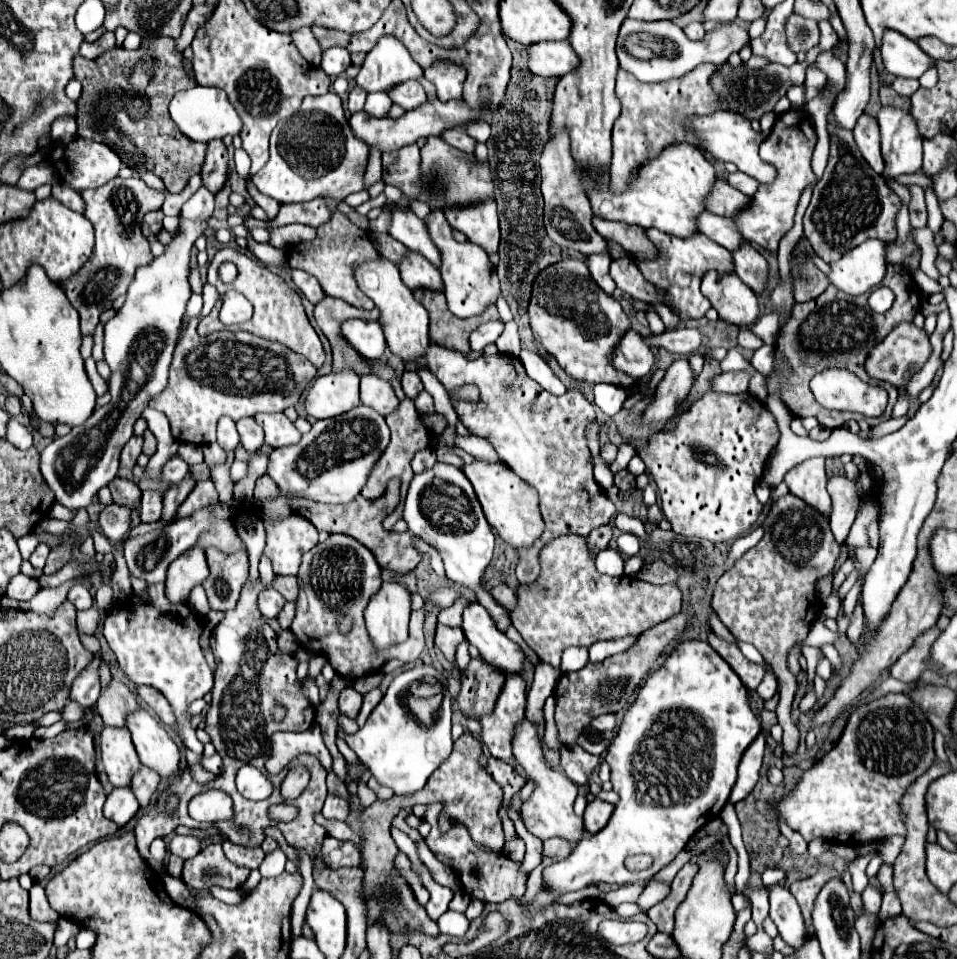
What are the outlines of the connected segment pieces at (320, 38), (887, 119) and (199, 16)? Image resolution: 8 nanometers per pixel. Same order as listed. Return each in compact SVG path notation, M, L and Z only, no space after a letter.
M313 26L311 30L323 50L331 46L347 46L349 42L349 34L339 32L339 30L329 30L329 28L319 28L319 26Z
M881 106L877 112L881 128L881 148L885 170L883 176L913 174L921 168L923 136L917 130L911 112L899 106Z
M209 2L193 4L193 8L189 10L189 14L187 14L187 18L185 18L181 38L177 40L177 48L179 48L179 50L185 50L185 48L191 44L195 30L213 14L213 10L215 10L215 4L209 4Z

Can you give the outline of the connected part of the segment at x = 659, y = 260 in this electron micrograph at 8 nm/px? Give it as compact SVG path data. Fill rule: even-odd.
M655 228L645 230L647 238L651 242L657 242L657 250L661 252L653 260L637 260L637 266L647 282L651 282L659 292L665 296L665 304L671 308L673 314L677 314L681 320L695 320L703 318L705 312L711 308L709 300L699 292L701 278L707 270L719 270L719 272L733 272L731 254L711 238L707 238L701 232L691 234L691 238L675 238L671 234L659 232Z

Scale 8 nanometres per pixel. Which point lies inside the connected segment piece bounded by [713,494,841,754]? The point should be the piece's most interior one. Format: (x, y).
(768, 599)

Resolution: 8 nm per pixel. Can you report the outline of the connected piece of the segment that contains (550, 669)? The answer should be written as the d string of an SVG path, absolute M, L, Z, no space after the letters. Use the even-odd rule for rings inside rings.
M539 662L535 666L535 680L527 692L527 718L539 724L539 736L543 736L543 702L555 692L555 682L559 680L559 668Z

